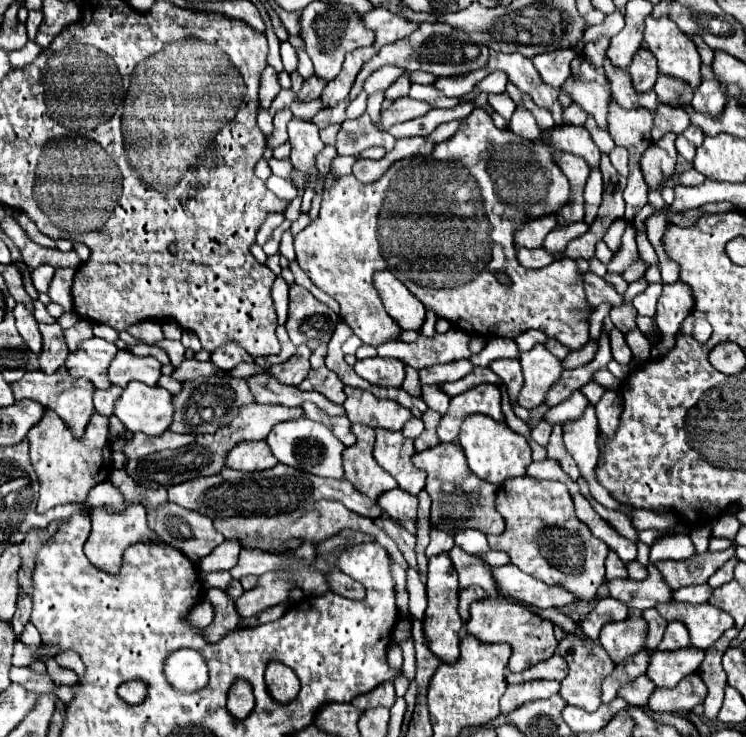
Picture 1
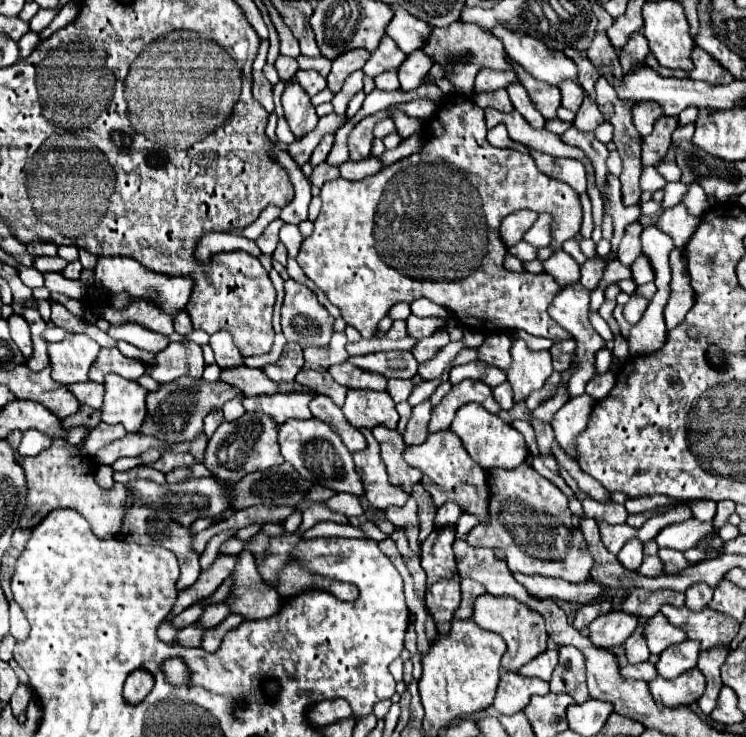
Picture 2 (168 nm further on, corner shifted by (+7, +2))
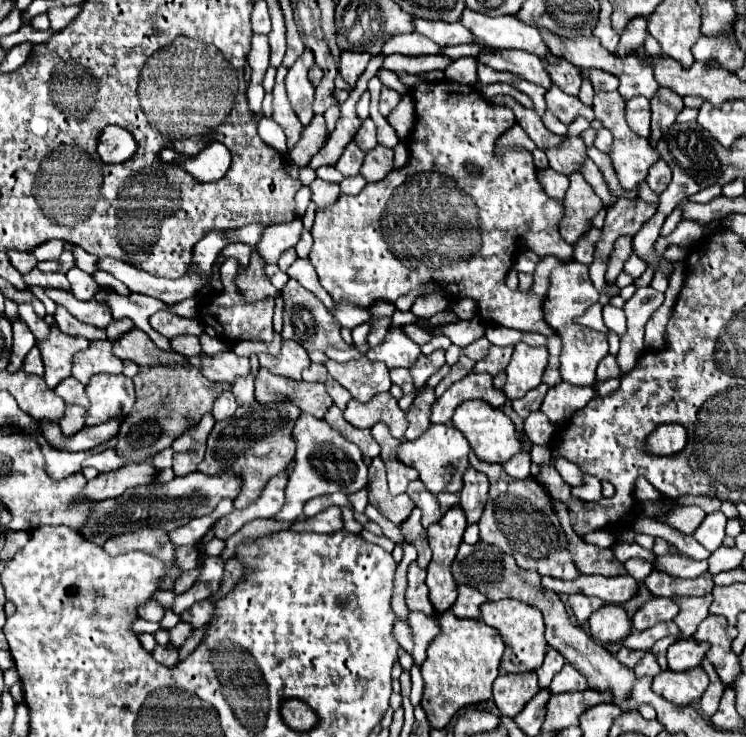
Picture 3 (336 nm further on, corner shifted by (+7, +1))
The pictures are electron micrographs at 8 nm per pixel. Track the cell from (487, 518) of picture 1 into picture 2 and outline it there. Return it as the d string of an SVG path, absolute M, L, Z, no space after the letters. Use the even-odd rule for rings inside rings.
M453 431L445 433L433 433L425 439L425 443L417 447L407 447L403 453L403 459L411 465L423 471L421 485L431 493L433 503L441 507L445 501L455 501L463 513L475 515L479 521L489 519L489 485L487 485L487 473L469 459L461 439Z

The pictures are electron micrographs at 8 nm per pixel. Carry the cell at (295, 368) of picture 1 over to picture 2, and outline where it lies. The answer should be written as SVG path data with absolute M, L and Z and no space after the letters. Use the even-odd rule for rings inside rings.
M287 343L285 349L283 349L283 355L279 357L279 361L271 363L271 365L265 365L263 371L267 373L269 379L273 379L273 381L279 383L279 381L293 381L301 367L303 367L301 345Z

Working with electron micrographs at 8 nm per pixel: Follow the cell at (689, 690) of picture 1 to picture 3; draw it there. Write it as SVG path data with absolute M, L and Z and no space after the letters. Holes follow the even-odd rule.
M701 666L685 672L665 670L653 678L653 692L677 706L699 702L707 686L709 686L709 678Z

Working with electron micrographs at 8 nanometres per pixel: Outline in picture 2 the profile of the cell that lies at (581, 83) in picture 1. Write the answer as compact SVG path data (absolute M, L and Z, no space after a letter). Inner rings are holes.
M495 27L489 33L499 37L505 45L507 55L539 81L559 87L563 81L571 79L579 85L577 65L565 53L545 49L541 41L529 37L527 33L511 33L509 29L501 29L501 27Z

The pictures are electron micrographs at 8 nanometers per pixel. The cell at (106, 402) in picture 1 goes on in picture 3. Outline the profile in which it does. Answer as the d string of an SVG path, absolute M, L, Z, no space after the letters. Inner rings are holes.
M65 378L65 382L59 382L53 392L63 398L67 404L77 404L83 408L89 408L89 398L85 398L85 386L77 382L75 378Z

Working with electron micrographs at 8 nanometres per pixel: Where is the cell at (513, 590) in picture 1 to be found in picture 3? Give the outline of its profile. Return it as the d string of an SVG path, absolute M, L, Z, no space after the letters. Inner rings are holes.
M579 574L575 580L559 580L559 578L543 576L541 584L545 590L553 590L557 594L581 592L585 596L597 596L607 604L629 602L639 590L639 582L635 578L631 578L629 574L623 574L623 576L585 576L585 574Z

